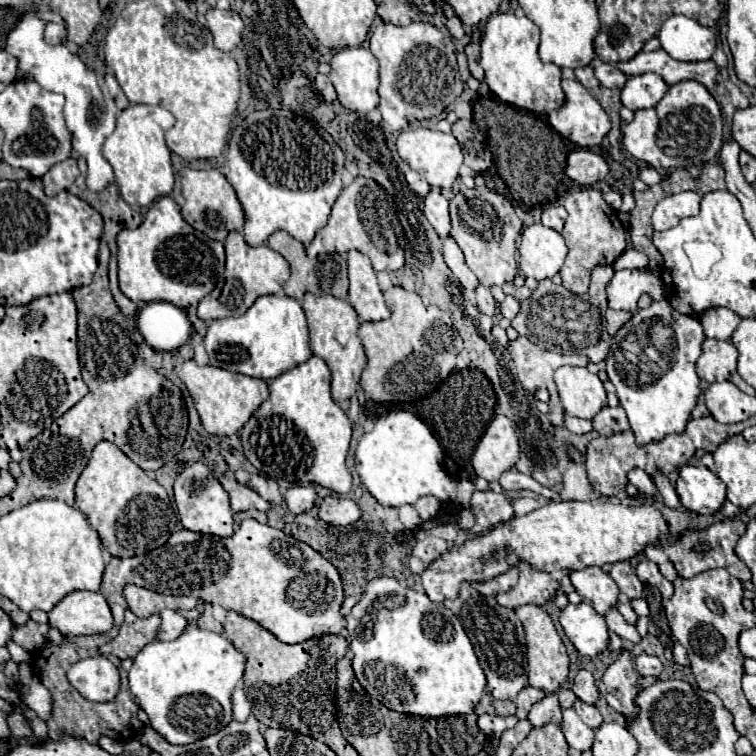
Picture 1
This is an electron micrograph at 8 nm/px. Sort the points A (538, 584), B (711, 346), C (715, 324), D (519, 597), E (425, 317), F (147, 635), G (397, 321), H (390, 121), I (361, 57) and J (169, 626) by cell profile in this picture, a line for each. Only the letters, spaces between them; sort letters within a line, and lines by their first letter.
A D
B
C
E G
F
H
I
J

